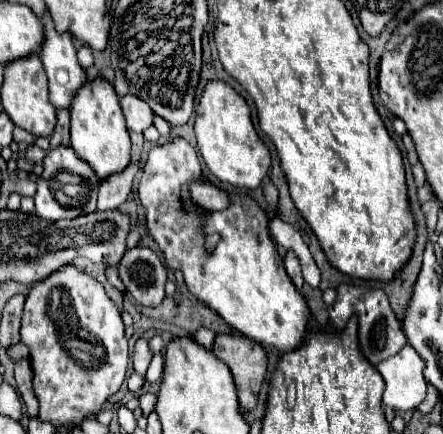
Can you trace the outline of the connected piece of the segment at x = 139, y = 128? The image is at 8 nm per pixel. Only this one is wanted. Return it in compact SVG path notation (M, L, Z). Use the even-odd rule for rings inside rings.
M126 95L126 97L120 99L120 105L122 105L122 111L124 111L128 131L144 133L152 125L154 113L142 99L138 99L134 95Z

